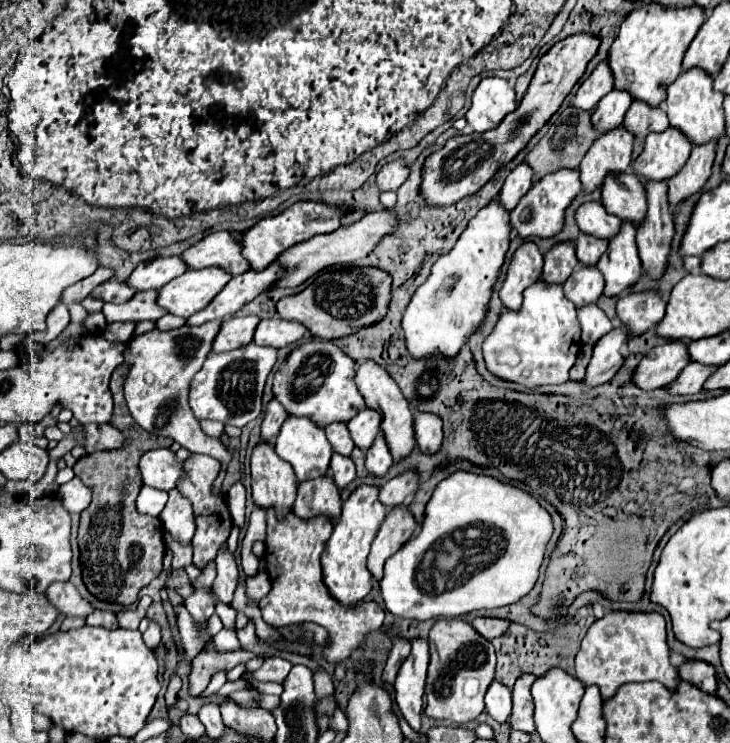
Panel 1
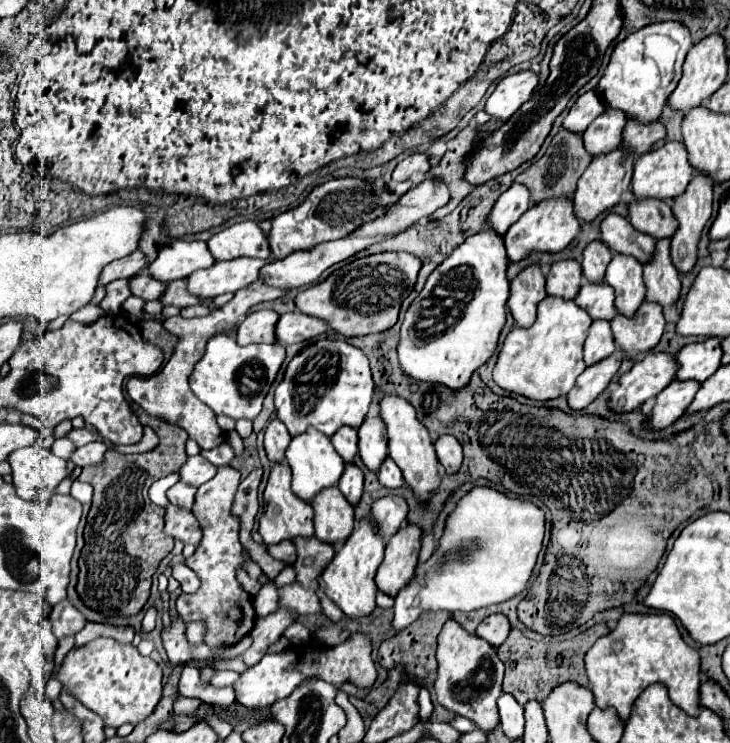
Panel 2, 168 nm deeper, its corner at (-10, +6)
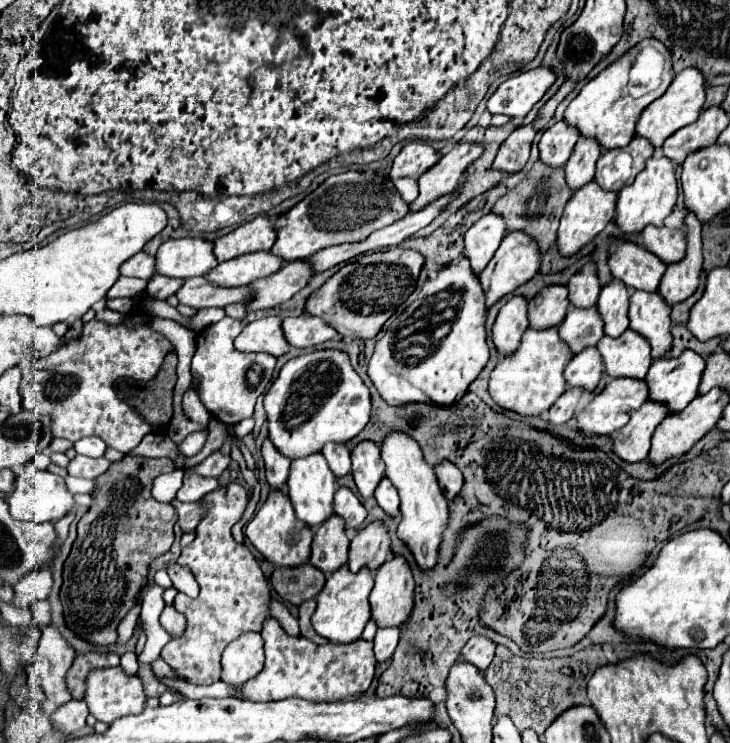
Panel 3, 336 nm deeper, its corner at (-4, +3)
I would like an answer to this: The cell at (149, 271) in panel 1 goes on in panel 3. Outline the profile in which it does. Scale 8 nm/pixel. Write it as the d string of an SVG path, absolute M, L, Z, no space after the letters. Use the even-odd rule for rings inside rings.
M199 237L169 239L159 247L155 259L157 271L161 275L179 279L203 277L217 265L217 259L213 255L213 243Z

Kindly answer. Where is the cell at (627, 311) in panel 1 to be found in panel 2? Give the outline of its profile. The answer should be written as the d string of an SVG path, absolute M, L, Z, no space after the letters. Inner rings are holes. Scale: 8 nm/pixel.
M643 302L639 314L645 314L645 320L637 314L632 318L627 318L625 314L617 314L611 320L615 344L619 344L621 350L631 358L637 358L637 352L651 350L659 342L665 328L663 310L659 304Z

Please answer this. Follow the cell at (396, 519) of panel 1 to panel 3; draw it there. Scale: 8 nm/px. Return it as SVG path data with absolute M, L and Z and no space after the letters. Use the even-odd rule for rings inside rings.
M393 557L375 575L375 585L369 595L371 621L377 629L401 627L413 611L413 577L403 557Z

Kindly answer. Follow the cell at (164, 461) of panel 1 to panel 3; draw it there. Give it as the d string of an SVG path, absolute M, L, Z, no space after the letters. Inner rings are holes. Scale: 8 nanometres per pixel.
M221 451L211 453L203 463L195 465L195 473L201 473L203 477L219 477L231 463L231 455L225 455Z

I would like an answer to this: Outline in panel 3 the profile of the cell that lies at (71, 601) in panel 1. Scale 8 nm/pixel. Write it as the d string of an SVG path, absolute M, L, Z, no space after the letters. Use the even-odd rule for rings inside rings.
M51 625L43 627L43 637L35 663L41 673L43 693L55 705L63 705L71 699L71 693L65 683L65 675L73 665L73 659L75 659L75 651L67 645L61 633Z

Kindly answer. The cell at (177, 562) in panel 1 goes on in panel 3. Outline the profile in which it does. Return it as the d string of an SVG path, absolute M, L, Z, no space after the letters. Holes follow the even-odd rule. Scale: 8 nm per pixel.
M173 501L171 503L175 509L177 509L177 523L181 525L181 529L187 533L187 531L193 531L199 521L205 517L205 507L201 503L183 503L183 501Z

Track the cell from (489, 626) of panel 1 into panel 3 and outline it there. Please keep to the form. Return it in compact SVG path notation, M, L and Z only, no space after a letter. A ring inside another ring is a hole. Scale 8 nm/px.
M487 637L469 639L461 651L461 659L481 669L481 673L485 673L485 669L493 661L493 655L495 655L495 643L489 641Z

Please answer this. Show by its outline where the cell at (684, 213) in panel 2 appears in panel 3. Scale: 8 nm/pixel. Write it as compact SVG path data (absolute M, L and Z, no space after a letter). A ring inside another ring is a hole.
M687 213L685 217L687 227L687 255L683 261L667 265L665 277L659 285L659 295L667 305L677 305L691 297L699 285L701 275L701 223L693 213Z

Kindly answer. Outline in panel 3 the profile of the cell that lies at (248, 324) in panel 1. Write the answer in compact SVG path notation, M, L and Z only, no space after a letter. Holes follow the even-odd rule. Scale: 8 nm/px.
M263 317L245 325L241 335L235 339L235 347L239 351L263 351L273 357L281 357L289 351L279 317Z

